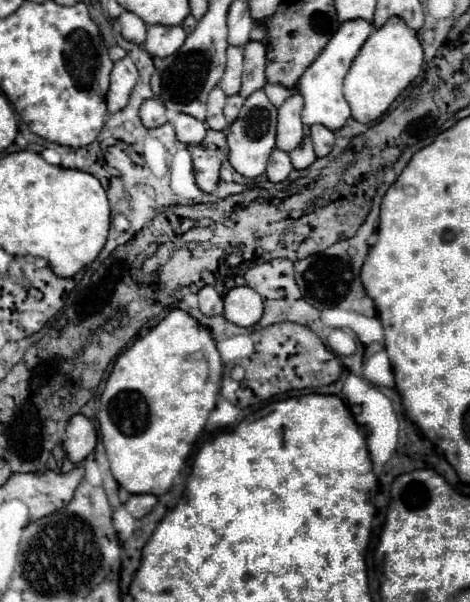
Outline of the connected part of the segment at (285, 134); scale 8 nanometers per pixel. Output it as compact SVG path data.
M293 94L279 106L277 116L277 148L291 152L303 140L303 124L301 124L303 96Z

